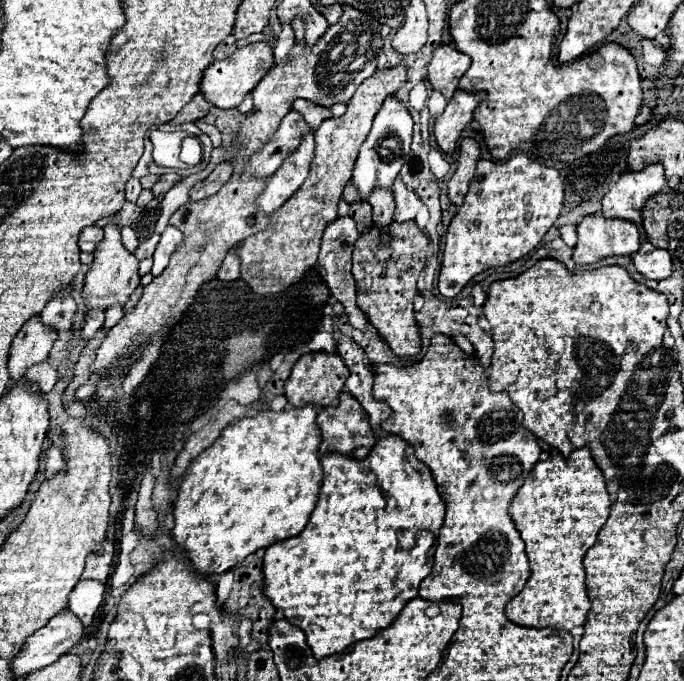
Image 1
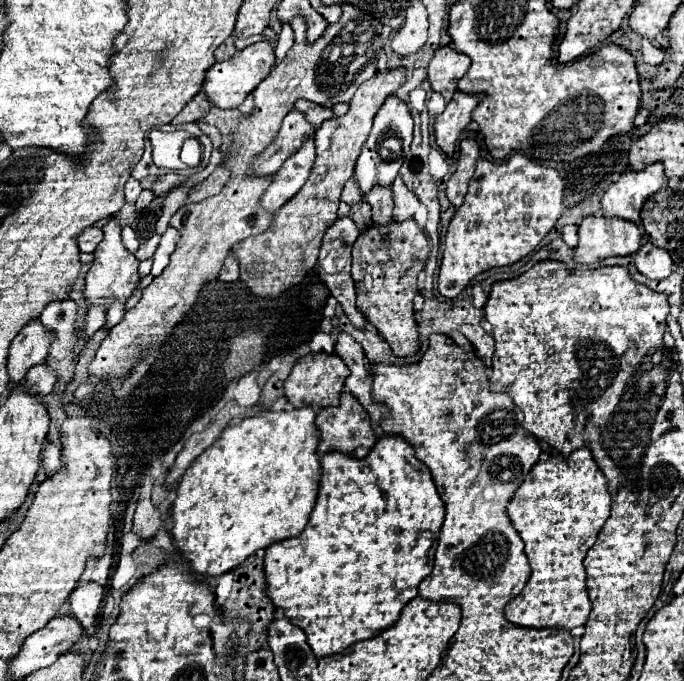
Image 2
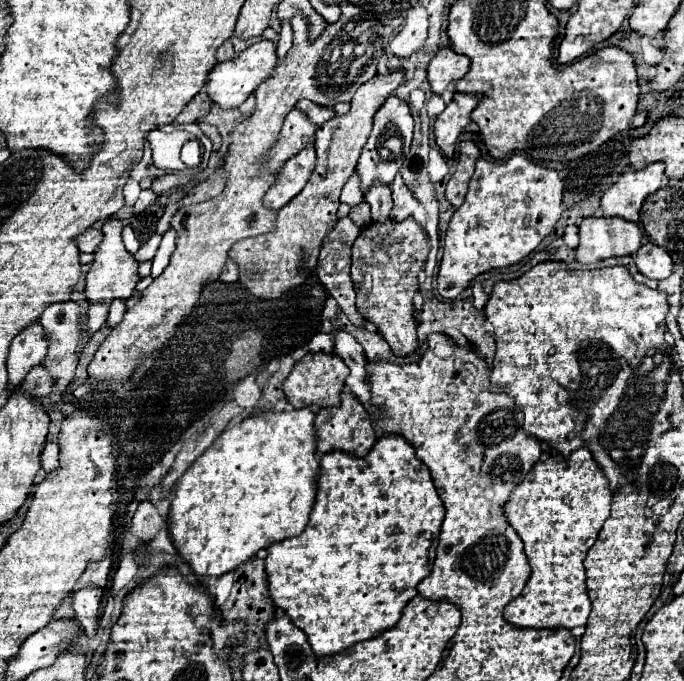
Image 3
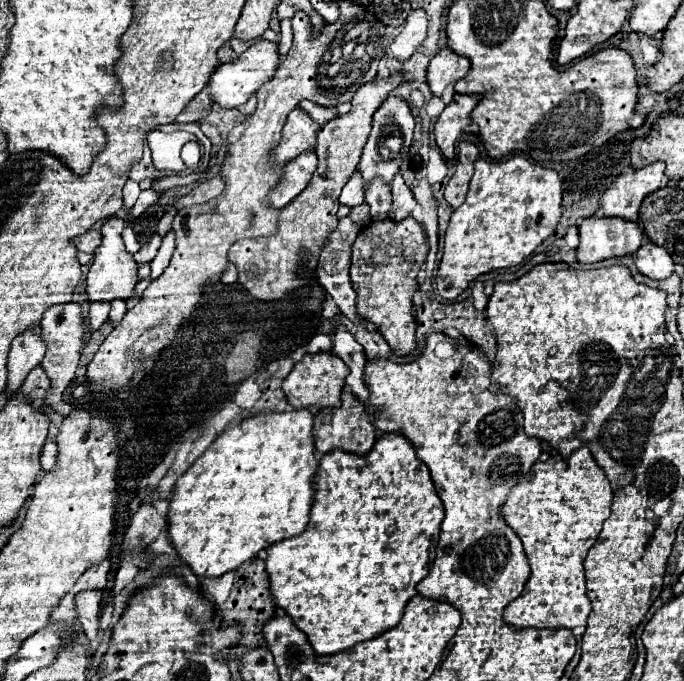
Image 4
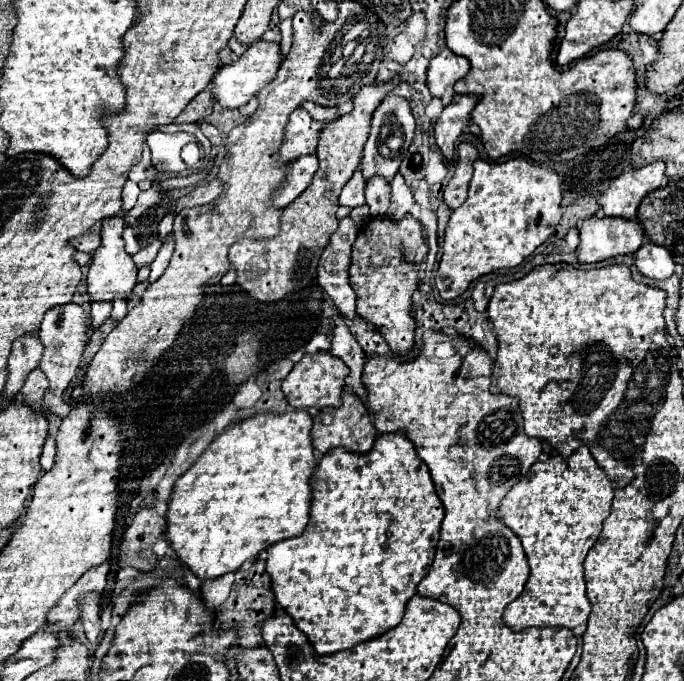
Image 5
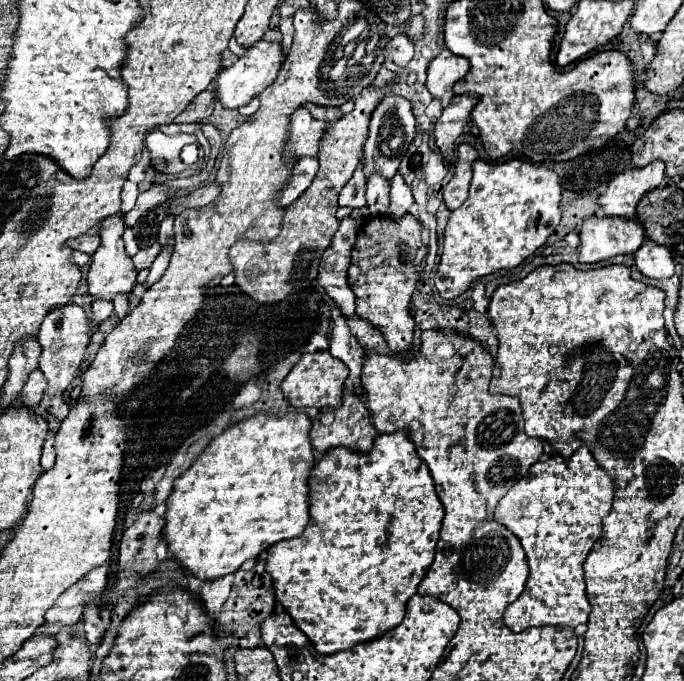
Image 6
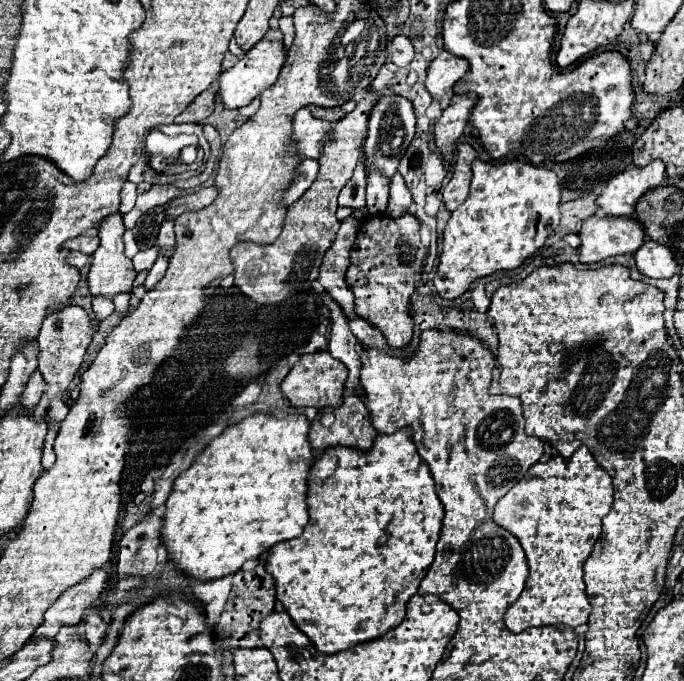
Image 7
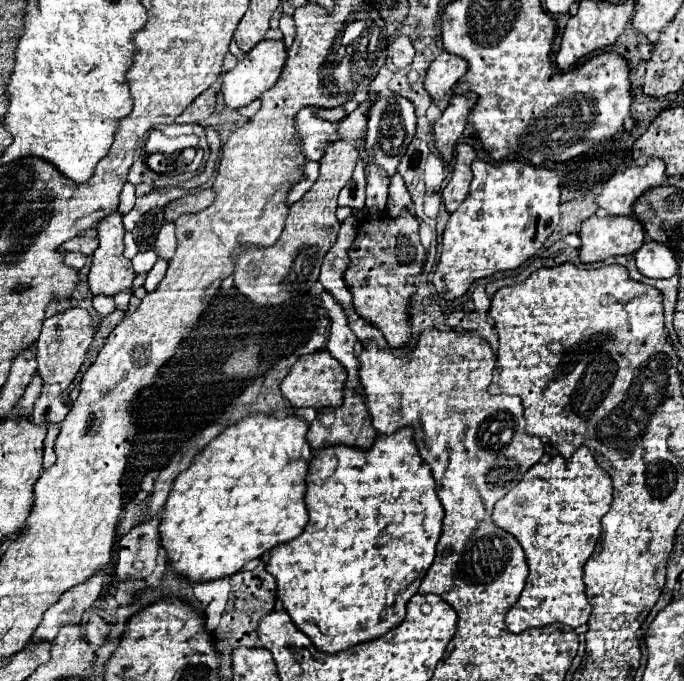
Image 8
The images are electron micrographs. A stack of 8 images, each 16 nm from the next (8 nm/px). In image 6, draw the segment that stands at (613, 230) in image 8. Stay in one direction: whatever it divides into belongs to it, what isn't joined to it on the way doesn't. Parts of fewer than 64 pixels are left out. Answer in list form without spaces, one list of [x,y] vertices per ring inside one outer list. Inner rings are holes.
[[[590,216],[580,228],[578,260],[582,264],[602,262],[618,254],[634,254],[644,242],[644,228],[628,218]]]

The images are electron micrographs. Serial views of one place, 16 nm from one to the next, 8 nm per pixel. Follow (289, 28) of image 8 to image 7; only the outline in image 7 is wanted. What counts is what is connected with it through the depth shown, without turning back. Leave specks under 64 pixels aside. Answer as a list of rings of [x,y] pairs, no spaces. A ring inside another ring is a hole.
[[[280,18],[280,30],[284,34],[284,50],[288,50],[292,46],[292,38],[294,38],[294,24],[292,18]]]

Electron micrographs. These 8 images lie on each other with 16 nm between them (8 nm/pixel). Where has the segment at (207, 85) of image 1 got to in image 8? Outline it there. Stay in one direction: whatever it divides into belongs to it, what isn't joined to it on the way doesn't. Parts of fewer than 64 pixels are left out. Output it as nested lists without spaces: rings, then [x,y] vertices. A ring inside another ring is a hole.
[[[262,40],[258,42],[232,70],[220,74],[220,94],[224,98],[224,104],[228,108],[240,108],[240,106],[248,106],[252,100],[256,100],[264,90],[272,88],[280,76],[280,70],[286,62],[286,48],[284,42],[272,42],[272,40]]]

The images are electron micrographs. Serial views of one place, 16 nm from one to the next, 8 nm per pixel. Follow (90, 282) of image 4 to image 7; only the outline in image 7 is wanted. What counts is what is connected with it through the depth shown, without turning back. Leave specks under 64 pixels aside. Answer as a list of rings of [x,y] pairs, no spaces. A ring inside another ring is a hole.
[[[112,214],[106,216],[100,222],[100,246],[98,250],[92,254],[92,266],[88,272],[88,288],[90,292],[94,292],[94,296],[104,296],[104,298],[112,298],[114,294],[106,292],[130,292],[134,286],[134,278],[136,278],[136,270],[130,258],[124,256],[124,242],[122,242],[122,234],[124,234],[124,222],[120,214]]]

